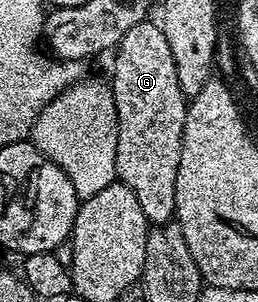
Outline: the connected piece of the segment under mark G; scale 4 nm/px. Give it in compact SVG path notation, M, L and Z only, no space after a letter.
M143 20L125 33L125 38L114 49L115 65L111 68L109 83L117 110L117 158L115 174L118 183L129 186L137 198L141 210L145 210L148 225L162 226L175 215L177 194L177 166L181 166L181 142L185 134L185 118L189 98L181 90L177 78L177 66L173 62L173 50L169 50L169 38L165 38L158 23Z

